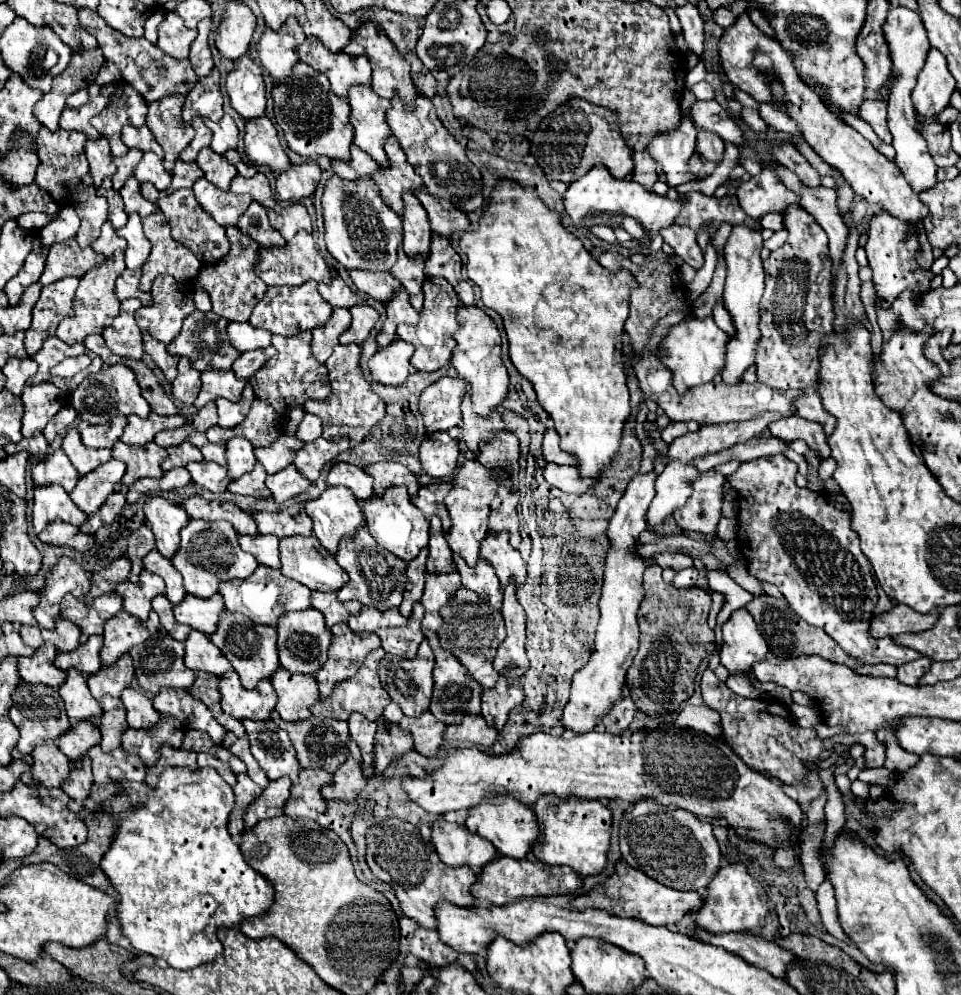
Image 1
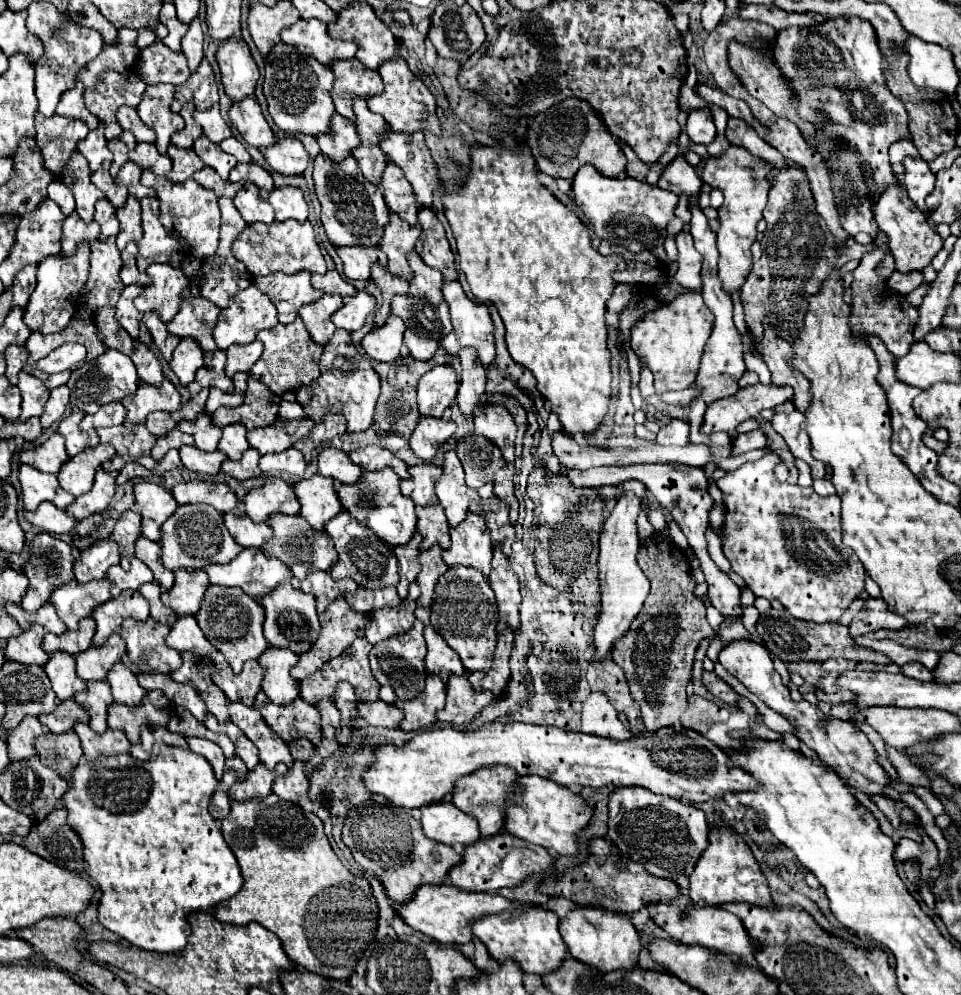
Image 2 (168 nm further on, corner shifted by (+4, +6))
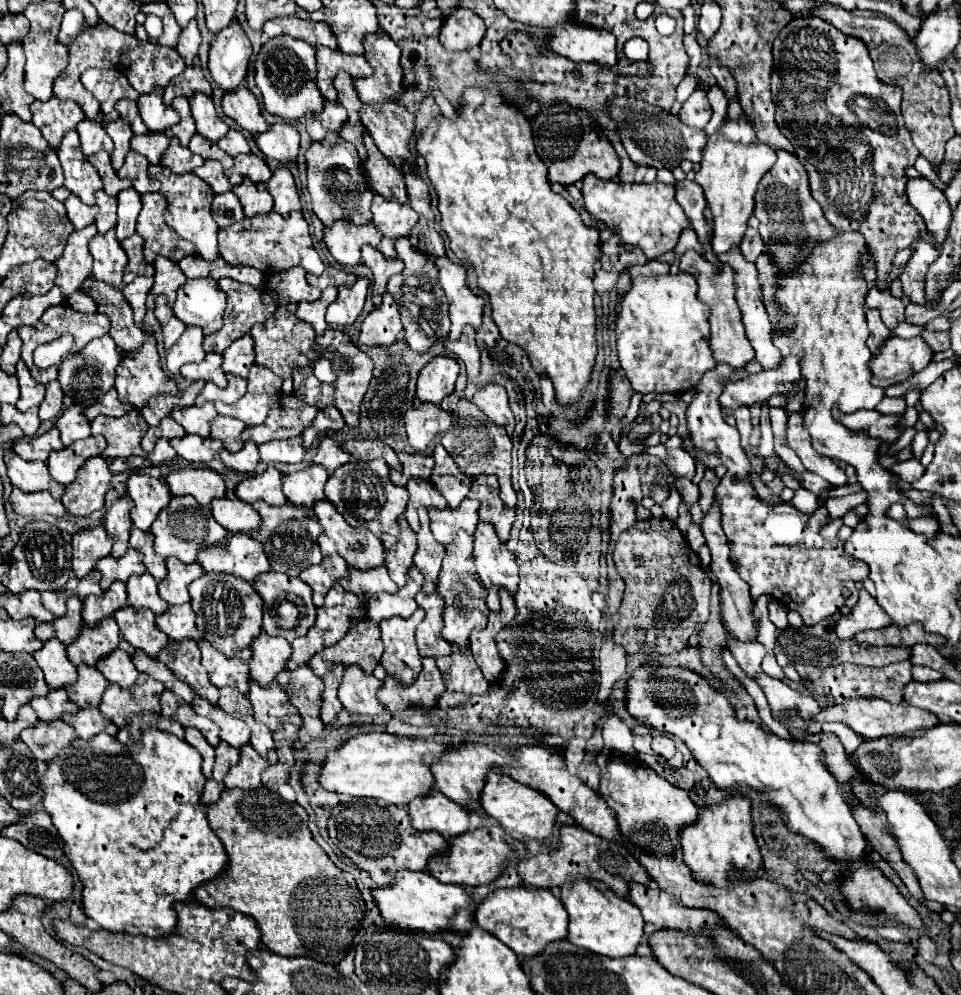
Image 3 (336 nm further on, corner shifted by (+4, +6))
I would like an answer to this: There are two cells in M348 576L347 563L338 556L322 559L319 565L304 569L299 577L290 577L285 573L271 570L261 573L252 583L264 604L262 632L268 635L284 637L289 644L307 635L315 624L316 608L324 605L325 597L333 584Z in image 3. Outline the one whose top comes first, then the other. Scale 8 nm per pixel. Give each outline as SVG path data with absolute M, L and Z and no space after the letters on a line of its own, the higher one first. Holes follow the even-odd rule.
M338 556L322 559L319 565L304 569L299 578L311 587L315 608L324 605L325 597L333 584L348 576L347 563Z
M271 570L258 575L252 585L264 604L262 632L272 636L284 637L284 640L289 641L289 644L307 635L316 620L312 590L307 583L301 581L299 577L290 577L285 573Z

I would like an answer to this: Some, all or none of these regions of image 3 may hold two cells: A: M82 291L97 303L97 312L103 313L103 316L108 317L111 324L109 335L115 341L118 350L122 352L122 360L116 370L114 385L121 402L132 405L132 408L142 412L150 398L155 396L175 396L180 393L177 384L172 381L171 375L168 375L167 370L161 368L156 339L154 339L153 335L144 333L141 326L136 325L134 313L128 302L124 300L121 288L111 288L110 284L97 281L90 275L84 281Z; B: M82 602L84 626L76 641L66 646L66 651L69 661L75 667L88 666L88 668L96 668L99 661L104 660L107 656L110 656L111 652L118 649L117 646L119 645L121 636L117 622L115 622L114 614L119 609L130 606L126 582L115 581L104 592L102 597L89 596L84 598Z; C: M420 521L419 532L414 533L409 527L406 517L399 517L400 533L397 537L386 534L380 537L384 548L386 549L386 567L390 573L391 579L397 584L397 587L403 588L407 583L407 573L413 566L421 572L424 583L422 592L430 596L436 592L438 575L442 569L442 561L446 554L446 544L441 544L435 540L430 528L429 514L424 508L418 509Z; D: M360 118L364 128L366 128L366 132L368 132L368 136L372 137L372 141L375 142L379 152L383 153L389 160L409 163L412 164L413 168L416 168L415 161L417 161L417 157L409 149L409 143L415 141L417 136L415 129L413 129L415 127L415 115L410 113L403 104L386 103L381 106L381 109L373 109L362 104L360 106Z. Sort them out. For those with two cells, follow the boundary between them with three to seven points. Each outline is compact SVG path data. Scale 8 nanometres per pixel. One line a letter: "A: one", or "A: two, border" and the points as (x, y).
A: two, border (147, 335), (145, 342), (139, 350), (133, 354), (122, 353)
B: two, border (113, 616), (108, 616), (97, 627), (84, 626)
C: two, border (416, 533), (417, 544), (412, 557), (414, 565)
D: one

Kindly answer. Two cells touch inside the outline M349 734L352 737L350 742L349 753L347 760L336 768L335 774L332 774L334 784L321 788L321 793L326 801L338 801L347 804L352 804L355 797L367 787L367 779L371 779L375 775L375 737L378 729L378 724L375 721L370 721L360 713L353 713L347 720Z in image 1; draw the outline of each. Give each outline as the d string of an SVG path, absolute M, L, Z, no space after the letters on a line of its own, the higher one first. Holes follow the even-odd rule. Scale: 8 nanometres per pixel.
M353 713L347 720L352 742L359 746L362 755L362 772L365 779L375 775L375 737L378 724L370 721L360 713Z
M350 742L347 760L336 768L335 774L332 774L334 784L321 788L321 793L326 801L338 801L352 804L355 797L367 787L367 779L362 772L362 755L359 746Z

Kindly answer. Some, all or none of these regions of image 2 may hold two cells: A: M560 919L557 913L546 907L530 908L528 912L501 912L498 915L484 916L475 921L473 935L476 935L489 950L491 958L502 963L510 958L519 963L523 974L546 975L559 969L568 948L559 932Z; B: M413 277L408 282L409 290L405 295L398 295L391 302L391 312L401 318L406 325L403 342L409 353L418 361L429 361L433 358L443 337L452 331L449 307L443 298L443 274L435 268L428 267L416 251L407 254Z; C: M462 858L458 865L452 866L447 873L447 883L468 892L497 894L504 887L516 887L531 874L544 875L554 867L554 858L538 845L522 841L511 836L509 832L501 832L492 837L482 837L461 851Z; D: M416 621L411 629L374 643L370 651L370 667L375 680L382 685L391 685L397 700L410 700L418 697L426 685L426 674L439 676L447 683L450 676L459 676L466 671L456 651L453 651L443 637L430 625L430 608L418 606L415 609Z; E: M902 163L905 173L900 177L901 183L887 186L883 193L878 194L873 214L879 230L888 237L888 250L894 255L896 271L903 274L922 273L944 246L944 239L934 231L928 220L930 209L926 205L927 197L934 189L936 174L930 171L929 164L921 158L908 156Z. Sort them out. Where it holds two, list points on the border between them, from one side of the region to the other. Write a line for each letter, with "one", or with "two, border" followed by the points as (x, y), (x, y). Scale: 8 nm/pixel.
A: one
B: one
C: one
D: two, border (416, 620), (419, 619), (423, 623), (422, 635), (426, 644), (423, 663), (426, 673)
E: two, border (902, 183), (908, 198), (927, 216)

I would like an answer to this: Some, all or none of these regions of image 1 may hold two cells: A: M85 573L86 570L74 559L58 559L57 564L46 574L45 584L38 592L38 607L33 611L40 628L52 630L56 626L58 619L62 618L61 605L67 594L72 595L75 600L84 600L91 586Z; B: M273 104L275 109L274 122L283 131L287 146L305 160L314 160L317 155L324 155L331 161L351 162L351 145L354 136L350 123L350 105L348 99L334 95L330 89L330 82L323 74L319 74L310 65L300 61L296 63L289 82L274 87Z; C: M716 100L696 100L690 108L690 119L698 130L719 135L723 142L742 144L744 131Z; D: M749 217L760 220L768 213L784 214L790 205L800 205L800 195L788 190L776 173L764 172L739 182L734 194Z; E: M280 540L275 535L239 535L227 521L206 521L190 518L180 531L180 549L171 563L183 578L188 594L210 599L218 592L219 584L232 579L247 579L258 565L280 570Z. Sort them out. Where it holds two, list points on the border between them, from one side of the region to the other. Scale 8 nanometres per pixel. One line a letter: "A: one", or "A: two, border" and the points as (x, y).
A: one
B: one
C: one
D: one
E: two, border (239, 535), (237, 537), (240, 548), (248, 552), (258, 564)

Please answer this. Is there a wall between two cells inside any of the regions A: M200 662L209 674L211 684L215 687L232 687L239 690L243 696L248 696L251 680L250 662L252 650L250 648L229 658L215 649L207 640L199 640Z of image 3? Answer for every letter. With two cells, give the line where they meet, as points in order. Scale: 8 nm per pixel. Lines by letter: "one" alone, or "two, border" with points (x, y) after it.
A: one

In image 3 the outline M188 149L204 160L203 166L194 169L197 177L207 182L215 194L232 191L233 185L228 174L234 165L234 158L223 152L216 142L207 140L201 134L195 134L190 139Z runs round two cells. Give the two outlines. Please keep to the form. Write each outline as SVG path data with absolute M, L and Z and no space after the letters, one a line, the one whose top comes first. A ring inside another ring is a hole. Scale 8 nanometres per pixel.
M195 134L192 139L190 139L188 149L192 151L193 154L202 157L203 160L212 159L219 161L224 171L227 174L231 173L234 158L223 152L216 142L207 140L206 137L203 137L201 134Z
M204 160L204 165L194 169L194 173L197 177L207 182L215 194L226 193L226 191L232 191L233 189L233 185L228 179L229 175L217 160Z

